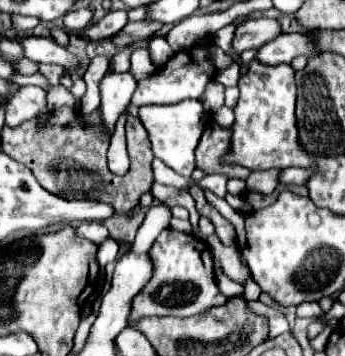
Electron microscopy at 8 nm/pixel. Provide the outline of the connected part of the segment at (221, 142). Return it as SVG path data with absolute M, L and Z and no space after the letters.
M206 126L206 132L200 138L196 148L196 166L206 170L208 174L230 174L230 178L246 180L250 172L246 168L238 168L234 164L222 164L220 156L228 152L230 146L230 128L224 130L220 126Z

